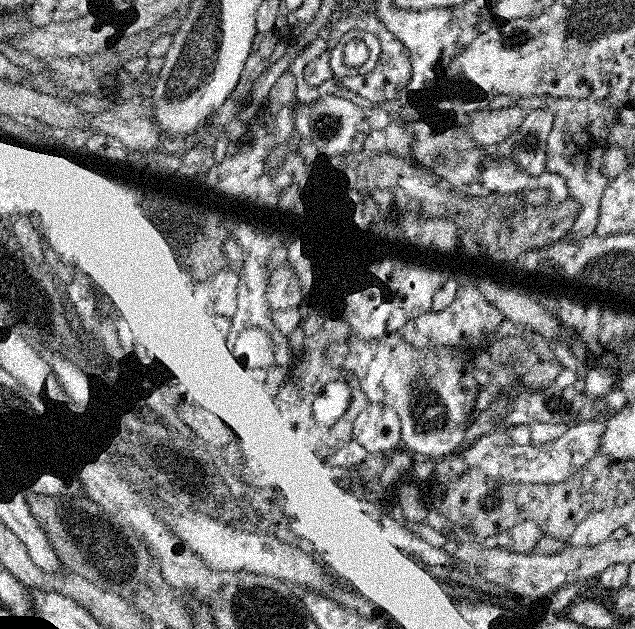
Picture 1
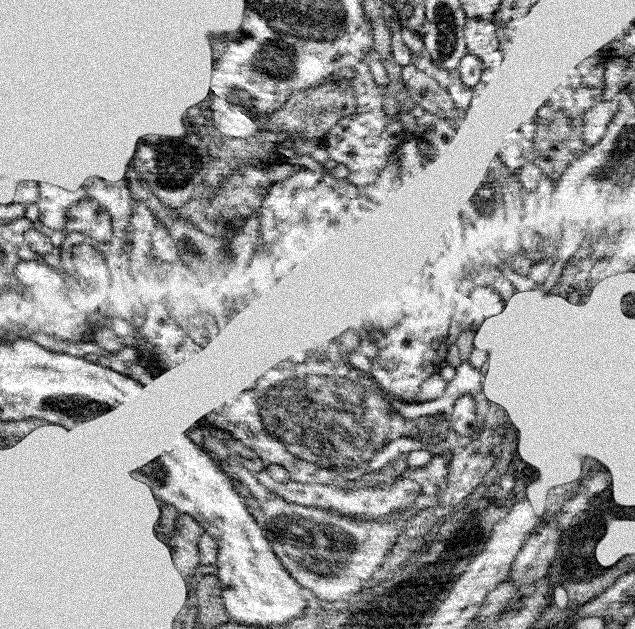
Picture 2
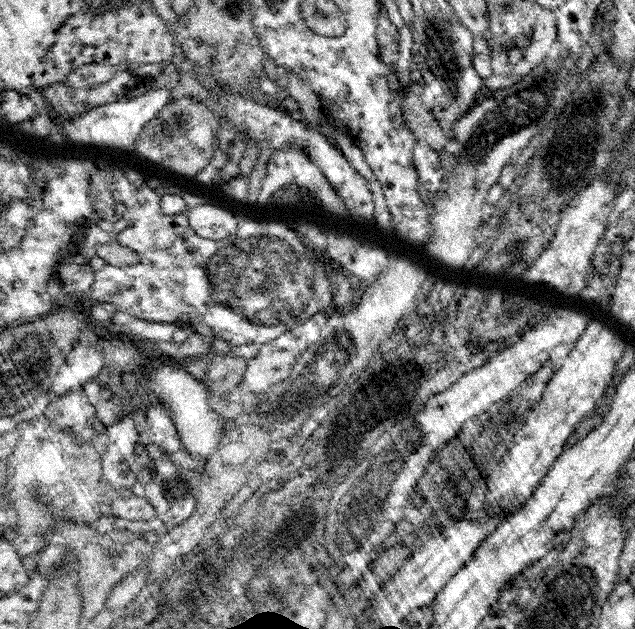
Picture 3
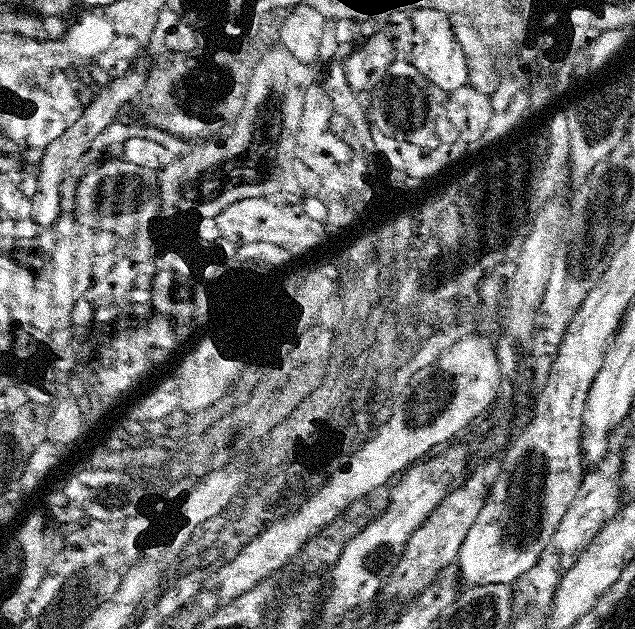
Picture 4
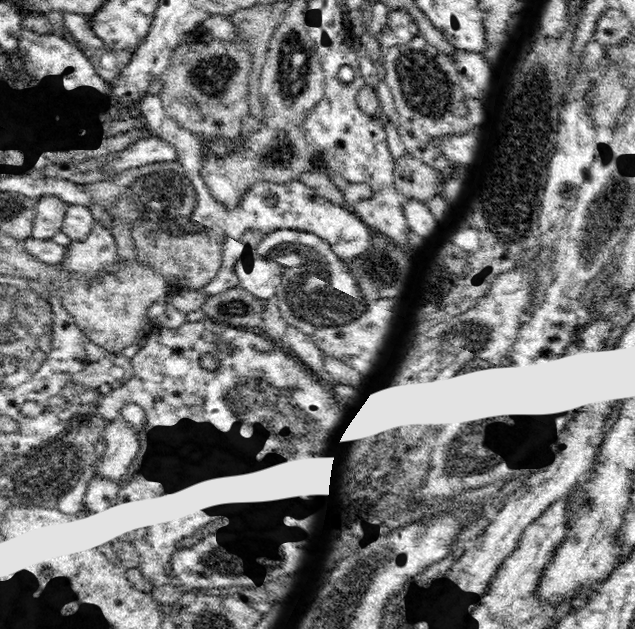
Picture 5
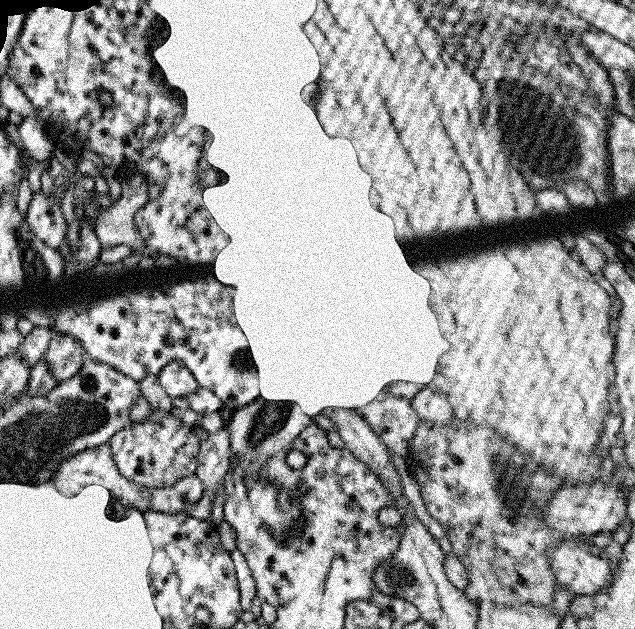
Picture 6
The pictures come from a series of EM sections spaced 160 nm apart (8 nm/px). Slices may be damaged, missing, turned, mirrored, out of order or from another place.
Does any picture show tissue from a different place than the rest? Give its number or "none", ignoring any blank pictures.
6

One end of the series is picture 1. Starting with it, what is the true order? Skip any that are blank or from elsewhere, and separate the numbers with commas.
1, 2, 3, 5, 4

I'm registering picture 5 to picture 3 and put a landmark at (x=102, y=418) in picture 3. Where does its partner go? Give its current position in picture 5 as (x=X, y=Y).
(x=130, y=561)

